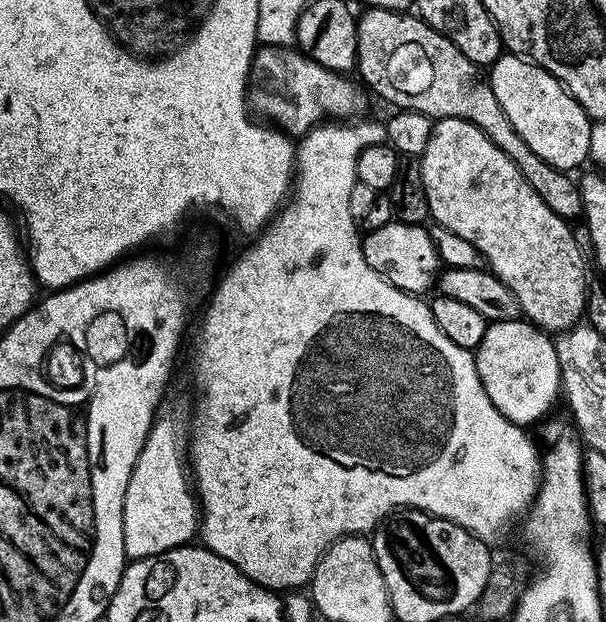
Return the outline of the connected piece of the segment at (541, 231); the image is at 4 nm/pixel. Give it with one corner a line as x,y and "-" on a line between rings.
450,117
434,120
431,139
419,160
430,218
447,227
447,231
455,231
455,235
467,239
467,243
479,247
489,272
509,288
515,299
519,299
522,314
538,329
553,335
560,335
578,324
585,311
587,296
581,249
569,230
570,222
555,215
555,211
535,195
531,183
519,175
519,167
515,167
515,163
511,163
511,159
507,159
507,155
503,155
503,151
499,151
499,147
495,147
479,127

